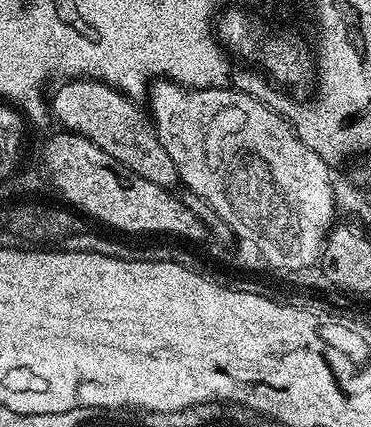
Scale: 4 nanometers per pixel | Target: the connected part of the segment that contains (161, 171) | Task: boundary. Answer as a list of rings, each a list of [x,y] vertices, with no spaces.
[[[68,79],[58,84],[55,96],[50,96],[49,111],[60,128],[85,136],[98,148],[104,149],[114,160],[120,161],[130,172],[153,185],[173,191],[180,186],[179,174],[172,157],[157,137],[155,124],[148,112],[116,87],[99,83],[96,79]]]

